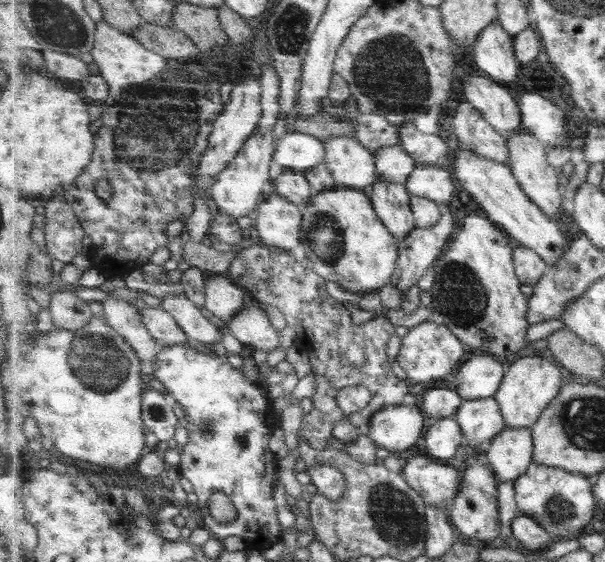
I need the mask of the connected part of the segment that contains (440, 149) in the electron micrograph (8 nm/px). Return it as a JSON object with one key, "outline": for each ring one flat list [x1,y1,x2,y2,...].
{"outline":[[411,121,400,124,398,128,400,145,418,164,432,164,442,168,450,161,453,142,444,141,439,134,423,133]]}

